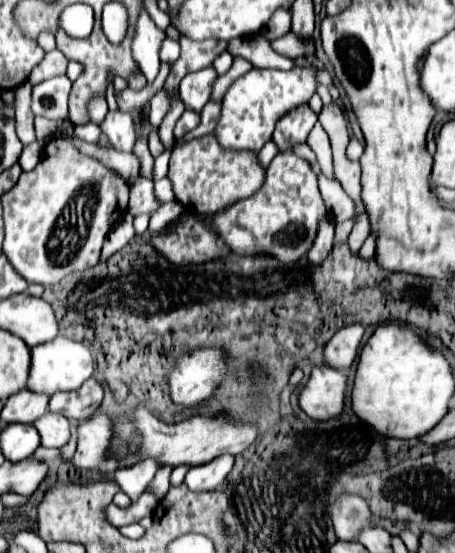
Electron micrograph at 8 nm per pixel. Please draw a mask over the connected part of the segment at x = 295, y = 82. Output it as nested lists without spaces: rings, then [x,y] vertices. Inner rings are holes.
[[[293,66],[291,70],[251,70],[231,84],[223,98],[223,112],[217,122],[215,134],[221,146],[231,150],[259,152],[275,130],[277,120],[293,106],[309,102],[317,86],[333,86],[333,78],[319,66]]]

